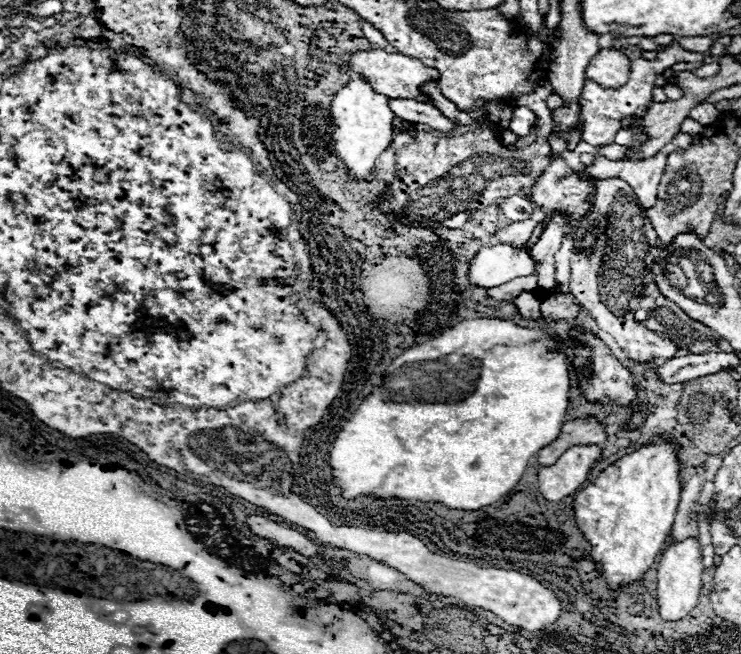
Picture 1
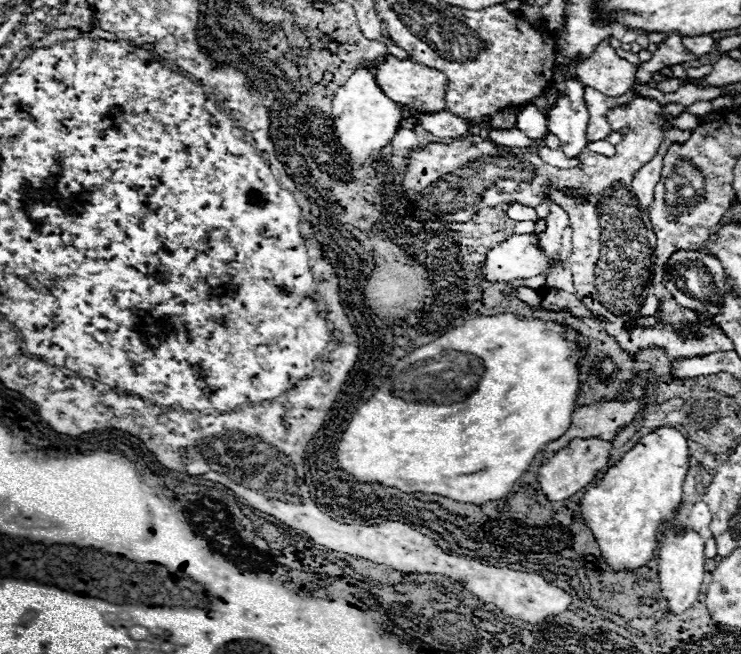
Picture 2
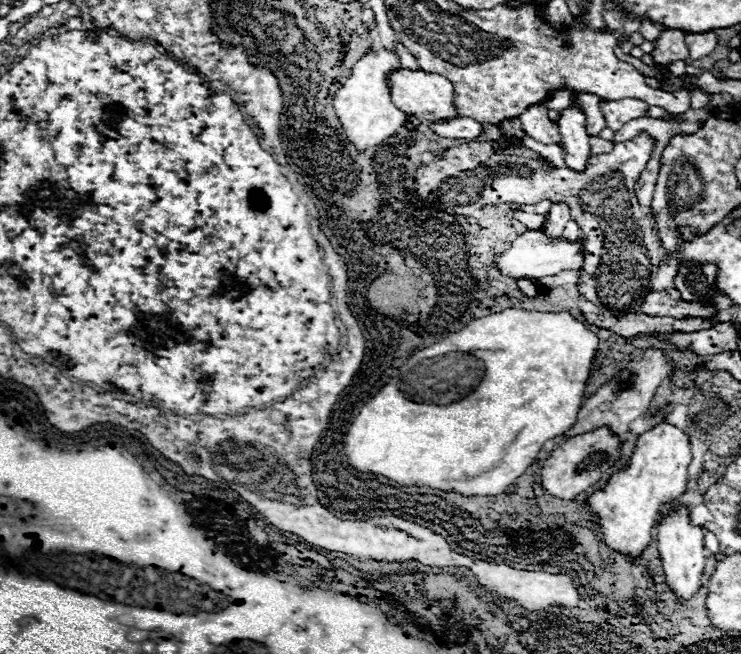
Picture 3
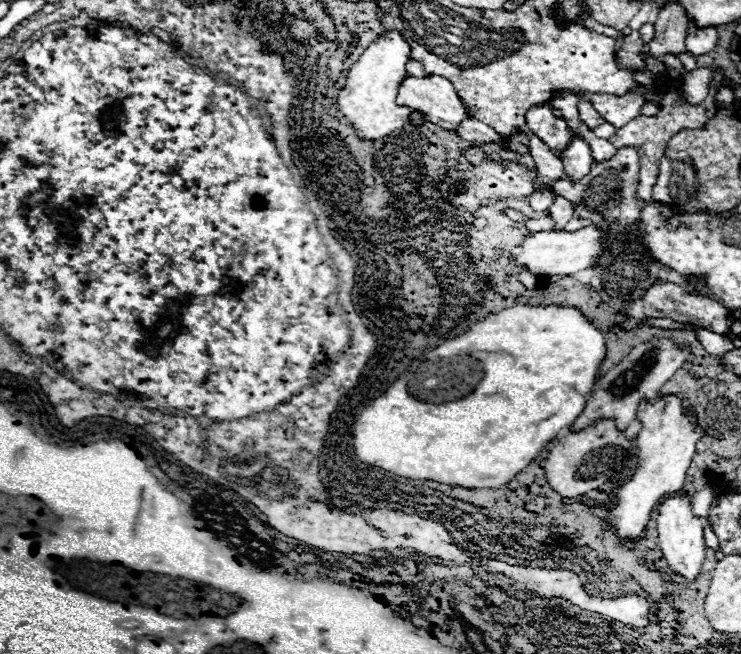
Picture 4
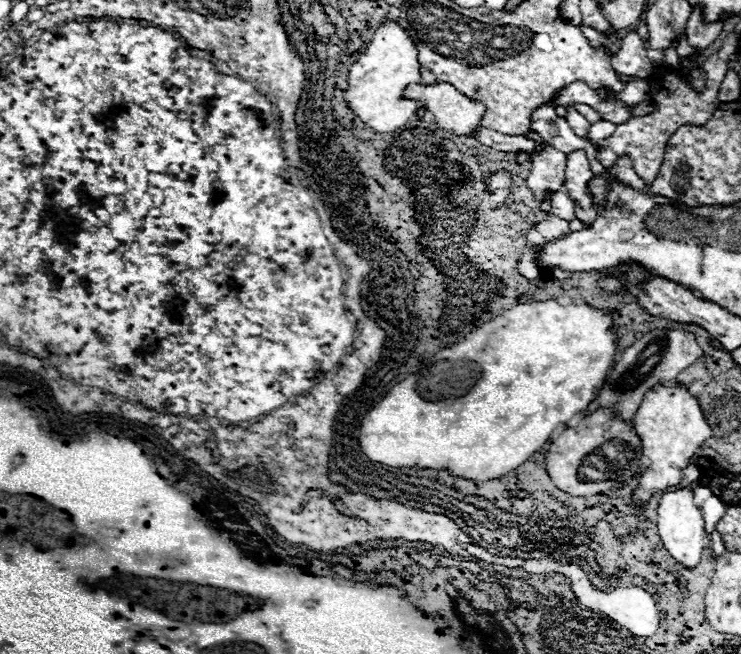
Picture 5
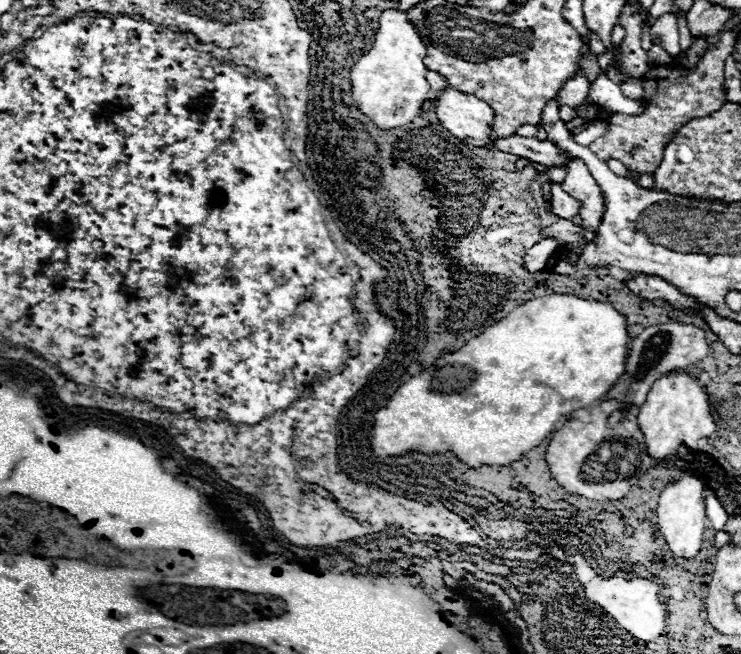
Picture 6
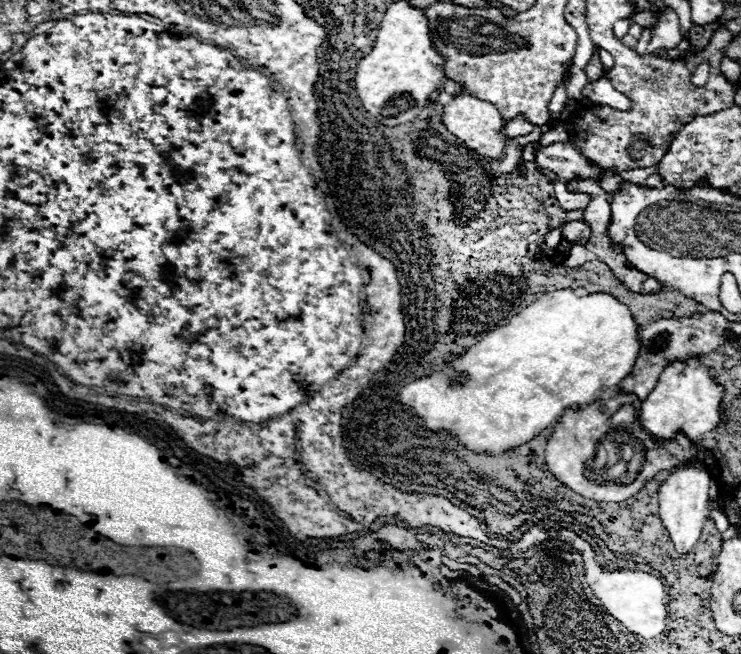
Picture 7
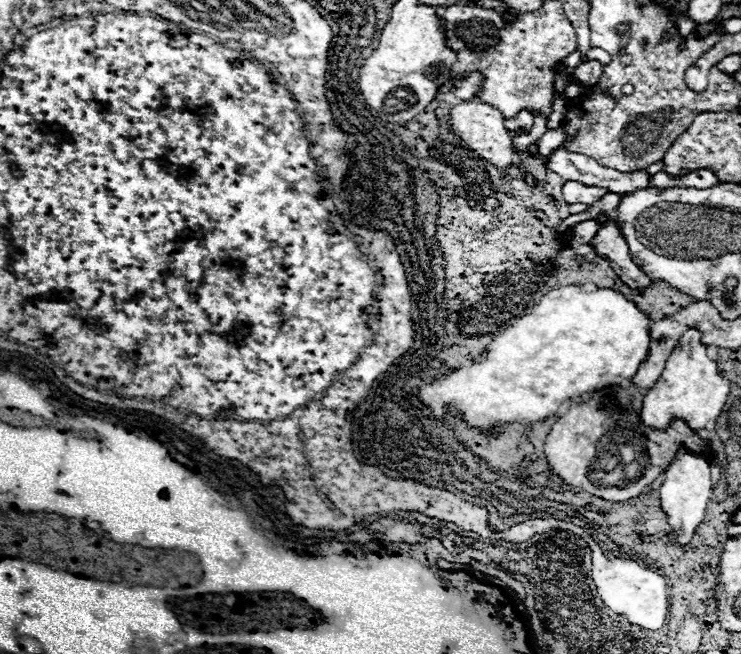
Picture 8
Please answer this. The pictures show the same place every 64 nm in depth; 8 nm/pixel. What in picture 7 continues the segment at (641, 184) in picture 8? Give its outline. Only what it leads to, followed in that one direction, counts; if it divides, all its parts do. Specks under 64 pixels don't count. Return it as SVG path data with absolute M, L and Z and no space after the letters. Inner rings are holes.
M568 142L538 146L534 162L546 170L552 170L562 180L568 180L574 176L598 180L598 168L588 166L586 158L576 148L572 148ZM608 170L606 176L604 176L604 180L600 182L600 186L602 186L606 192L616 192L616 190L620 188L620 182L622 182L622 178L616 176L616 174L612 174L612 172Z

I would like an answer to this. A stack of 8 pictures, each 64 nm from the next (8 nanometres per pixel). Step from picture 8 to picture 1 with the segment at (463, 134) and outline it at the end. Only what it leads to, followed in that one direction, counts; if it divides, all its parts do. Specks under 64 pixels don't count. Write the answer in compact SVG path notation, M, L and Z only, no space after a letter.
M362 50L362 52L354 52L350 56L350 60L348 60L348 64L344 66L344 72L348 72L348 74L360 74L360 76L368 78L370 86L378 94L384 94L388 98L414 98L414 100L420 100L420 102L430 102L430 100L418 92L418 86L424 84L430 78L440 78L438 70L424 66L416 58L398 54L398 52L396 54L388 54L384 50Z

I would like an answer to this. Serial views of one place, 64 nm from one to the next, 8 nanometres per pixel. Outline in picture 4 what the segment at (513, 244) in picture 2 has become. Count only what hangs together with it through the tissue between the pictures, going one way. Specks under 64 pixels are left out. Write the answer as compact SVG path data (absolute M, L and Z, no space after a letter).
M586 226L574 234L570 232L536 232L520 244L522 252L512 256L516 268L526 268L536 276L554 276L554 274L574 274L584 268L592 268L594 258L600 254L602 240L596 226Z

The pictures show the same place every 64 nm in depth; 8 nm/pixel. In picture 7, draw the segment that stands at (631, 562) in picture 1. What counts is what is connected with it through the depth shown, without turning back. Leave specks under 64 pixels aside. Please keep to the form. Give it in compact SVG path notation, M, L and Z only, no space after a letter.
M698 358L674 362L660 374L654 390L640 404L640 426L644 426L644 430L648 430L648 434L652 434L658 444L662 440L674 438L678 432L684 432L692 442L698 442L702 434L712 432L720 422L718 406L722 394L724 388L708 378L708 368L700 364Z

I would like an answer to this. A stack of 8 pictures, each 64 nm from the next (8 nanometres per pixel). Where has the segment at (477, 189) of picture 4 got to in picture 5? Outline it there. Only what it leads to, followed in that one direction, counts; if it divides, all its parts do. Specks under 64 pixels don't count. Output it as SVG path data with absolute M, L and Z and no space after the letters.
M498 170L498 172L492 172L486 180L486 190L488 192L496 192L496 190L504 190L504 188L510 188L512 186L512 178L514 174L508 172L508 170Z

